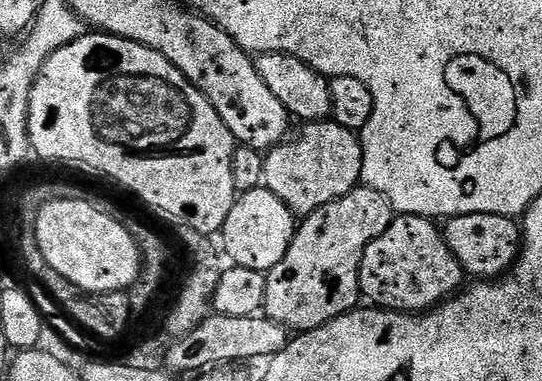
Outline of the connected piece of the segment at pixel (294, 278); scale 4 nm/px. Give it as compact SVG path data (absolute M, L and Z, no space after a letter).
M356 187L353 191L349 191L349 195L333 199L333 203L325 203L325 207L302 218L298 222L289 251L285 251L285 259L281 259L281 263L277 263L277 267L273 267L267 273L262 312L268 319L276 321L288 331L316 329L341 315L350 313L361 301L359 272L365 247L373 243L377 235L384 233L396 216L389 199L385 199L383 193L366 187Z

